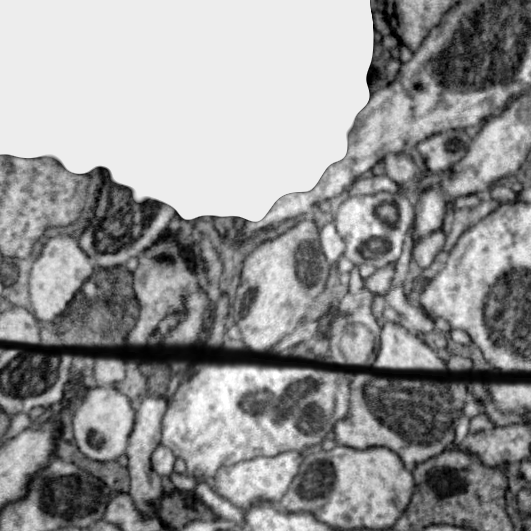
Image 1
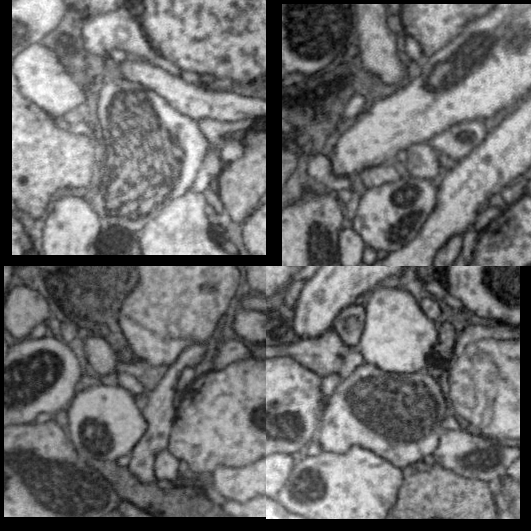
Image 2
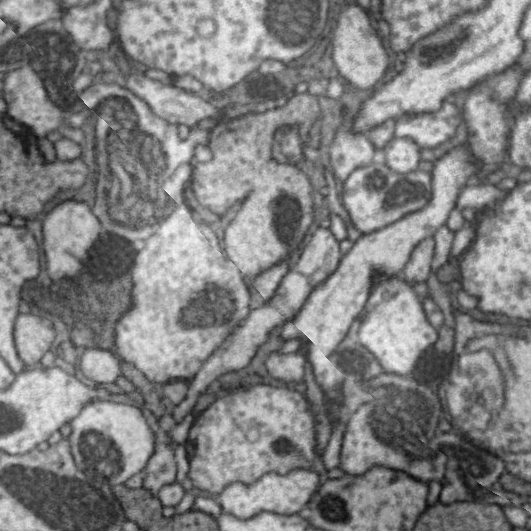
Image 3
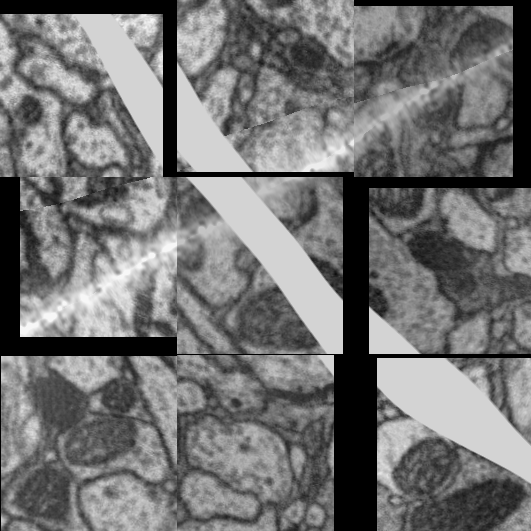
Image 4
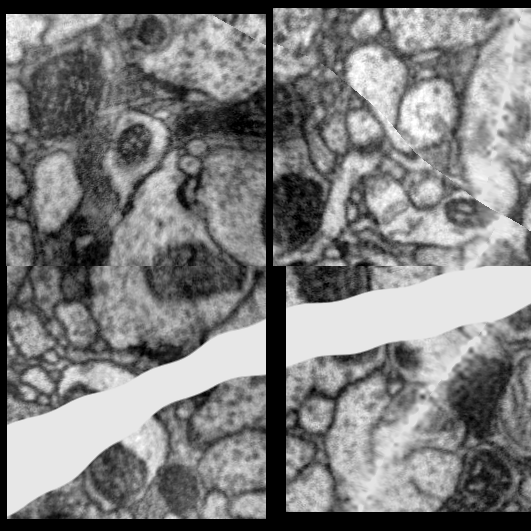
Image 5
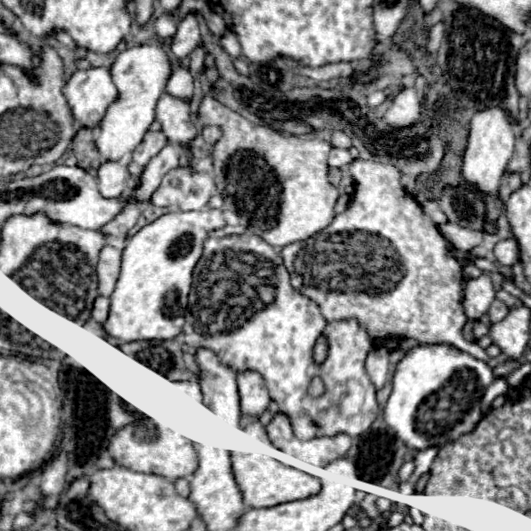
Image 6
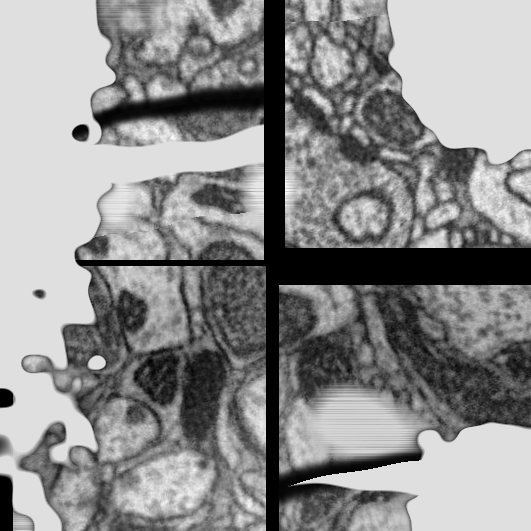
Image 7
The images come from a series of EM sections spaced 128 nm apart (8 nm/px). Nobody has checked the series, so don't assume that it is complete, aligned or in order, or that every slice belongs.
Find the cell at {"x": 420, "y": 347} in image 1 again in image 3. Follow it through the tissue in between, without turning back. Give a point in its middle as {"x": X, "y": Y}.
{"x": 395, "y": 330}

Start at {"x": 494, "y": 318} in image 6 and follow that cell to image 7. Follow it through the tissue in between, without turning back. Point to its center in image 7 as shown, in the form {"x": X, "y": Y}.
{"x": 337, "y": 32}

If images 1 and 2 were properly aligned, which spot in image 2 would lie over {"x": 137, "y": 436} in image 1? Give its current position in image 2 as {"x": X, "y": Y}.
{"x": 138, "y": 440}

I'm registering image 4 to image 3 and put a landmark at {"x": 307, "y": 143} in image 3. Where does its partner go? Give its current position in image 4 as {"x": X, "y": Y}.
{"x": 257, "y": 117}

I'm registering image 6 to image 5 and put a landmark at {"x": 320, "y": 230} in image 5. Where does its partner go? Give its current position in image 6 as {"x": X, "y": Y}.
{"x": 222, "y": 208}

